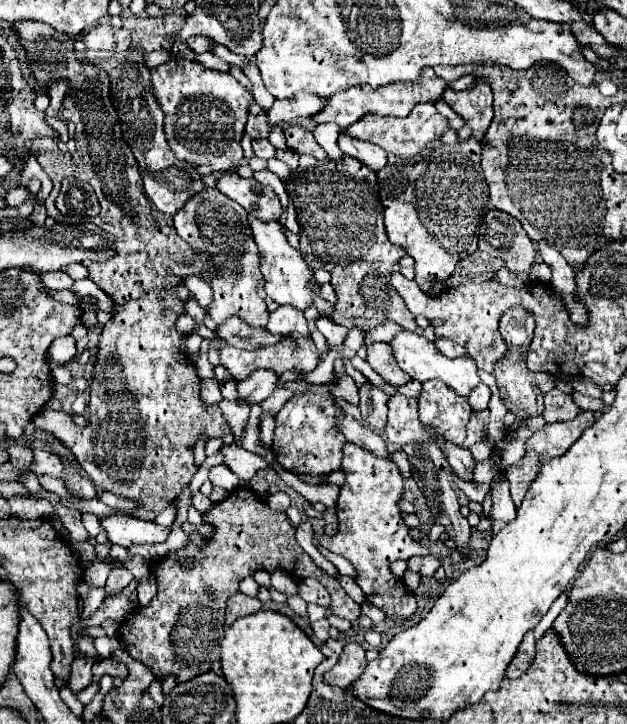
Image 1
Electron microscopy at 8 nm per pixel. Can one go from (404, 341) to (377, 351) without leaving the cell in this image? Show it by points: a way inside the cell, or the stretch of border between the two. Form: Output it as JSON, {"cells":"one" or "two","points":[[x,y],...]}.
{"cells":"two","points":[[391,343],[391,346],[393,347],[393,354],[397,359],[397,364],[401,367],[401,370],[404,370],[412,379]]}

